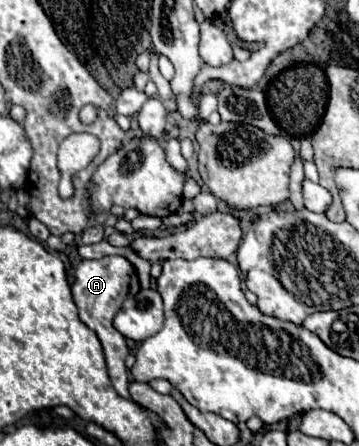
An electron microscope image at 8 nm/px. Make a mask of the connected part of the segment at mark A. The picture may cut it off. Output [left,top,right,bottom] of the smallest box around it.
[72,255,138,397]

